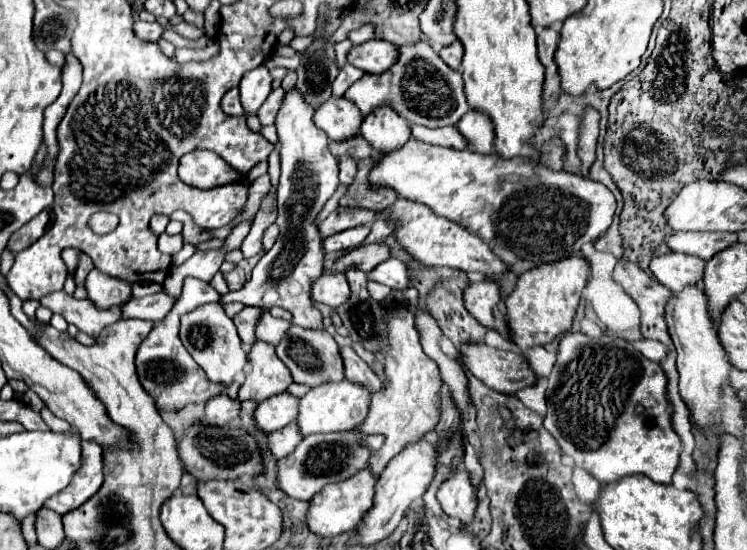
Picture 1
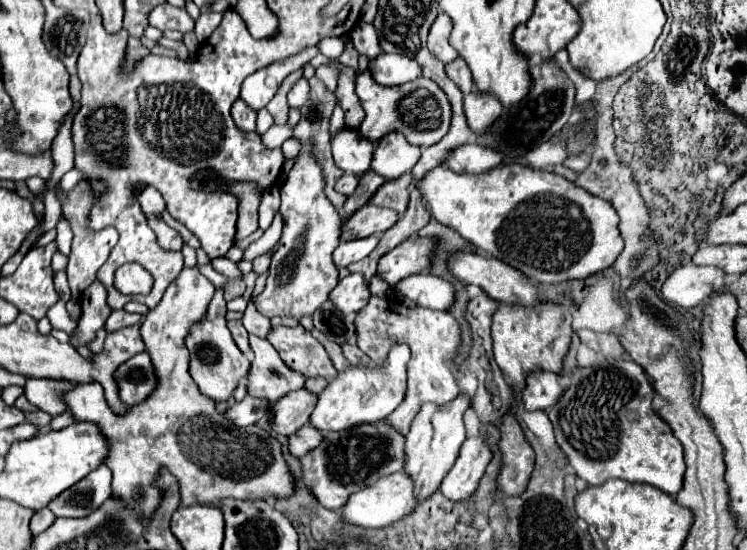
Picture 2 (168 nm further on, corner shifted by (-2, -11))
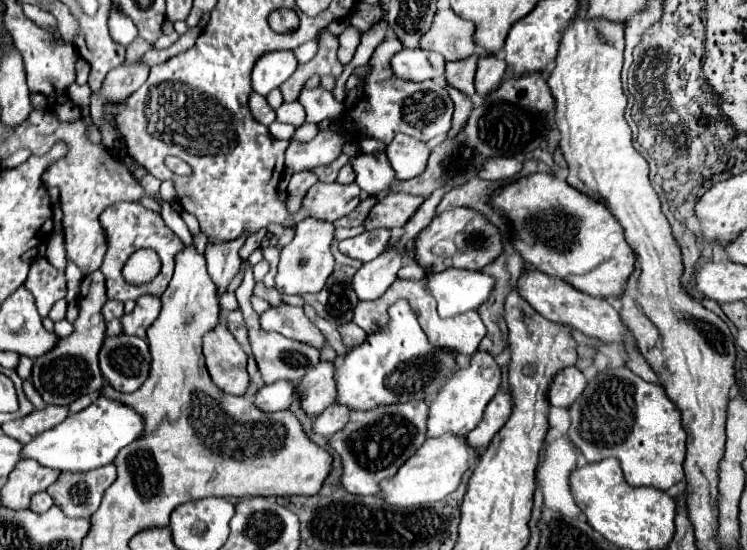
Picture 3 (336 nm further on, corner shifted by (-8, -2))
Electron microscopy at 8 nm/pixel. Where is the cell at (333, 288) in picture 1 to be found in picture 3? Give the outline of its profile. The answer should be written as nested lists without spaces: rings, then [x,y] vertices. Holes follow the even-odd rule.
[[[388,244],[382,258],[364,262],[356,270],[352,278],[352,290],[356,292],[358,300],[376,300],[396,280],[396,272],[400,268],[402,268],[402,256],[392,252]]]

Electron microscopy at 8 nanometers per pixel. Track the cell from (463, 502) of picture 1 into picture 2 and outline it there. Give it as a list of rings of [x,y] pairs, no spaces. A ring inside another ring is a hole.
[[[476,435],[466,439],[462,443],[456,463],[452,465],[448,475],[442,479],[440,491],[452,501],[466,499],[476,491],[478,481],[484,475],[490,459],[492,459],[492,449],[486,437]]]

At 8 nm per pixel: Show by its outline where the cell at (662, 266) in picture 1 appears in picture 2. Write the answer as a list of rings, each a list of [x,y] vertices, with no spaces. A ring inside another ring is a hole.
[[[684,265],[666,279],[662,285],[662,295],[666,301],[682,309],[692,309],[724,289],[724,275],[726,273],[718,267]]]

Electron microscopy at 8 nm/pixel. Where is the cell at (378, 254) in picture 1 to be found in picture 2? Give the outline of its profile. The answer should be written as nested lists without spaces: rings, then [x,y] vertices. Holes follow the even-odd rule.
[[[416,237],[414,241],[404,241],[390,253],[386,253],[378,263],[378,275],[396,285],[398,281],[430,271],[436,241],[432,237]]]

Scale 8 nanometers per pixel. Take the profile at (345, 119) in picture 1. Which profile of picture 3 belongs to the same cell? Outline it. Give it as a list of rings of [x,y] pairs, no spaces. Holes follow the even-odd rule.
[[[358,152],[354,158],[350,158],[350,166],[356,172],[356,184],[368,194],[380,194],[388,190],[390,182],[394,180],[394,170],[384,152]]]

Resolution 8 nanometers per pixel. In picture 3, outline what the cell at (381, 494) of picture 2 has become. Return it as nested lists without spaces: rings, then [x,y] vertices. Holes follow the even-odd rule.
[[[446,434],[444,438],[430,438],[400,466],[392,478],[380,482],[380,498],[398,508],[414,508],[438,502],[458,488],[462,474],[474,466],[476,460],[476,452],[466,444],[464,438],[456,438],[452,434]]]

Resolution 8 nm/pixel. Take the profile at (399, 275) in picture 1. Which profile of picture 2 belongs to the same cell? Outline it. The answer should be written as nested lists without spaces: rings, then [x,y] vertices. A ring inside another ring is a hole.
[[[430,273],[406,277],[396,285],[396,289],[408,299],[412,299],[416,305],[434,311],[448,311],[456,299],[454,285]]]

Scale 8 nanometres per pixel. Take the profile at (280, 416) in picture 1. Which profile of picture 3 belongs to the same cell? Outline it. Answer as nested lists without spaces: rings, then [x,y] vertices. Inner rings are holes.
[[[320,362],[314,366],[298,384],[298,394],[302,402],[302,410],[308,418],[316,418],[328,404],[336,398],[336,384],[334,384],[334,364]]]

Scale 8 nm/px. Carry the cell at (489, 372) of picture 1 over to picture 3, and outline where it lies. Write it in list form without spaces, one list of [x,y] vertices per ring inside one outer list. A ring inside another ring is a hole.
[[[570,366],[570,368],[558,370],[546,394],[550,406],[568,408],[578,398],[578,394],[584,390],[584,386],[586,386],[586,378],[582,376],[578,368]]]

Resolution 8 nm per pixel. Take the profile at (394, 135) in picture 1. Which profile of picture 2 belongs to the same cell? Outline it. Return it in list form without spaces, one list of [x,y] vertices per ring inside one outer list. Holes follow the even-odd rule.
[[[388,133],[374,151],[372,169],[382,175],[384,179],[392,181],[400,175],[412,171],[412,167],[420,159],[420,149],[416,145],[410,145],[404,135],[400,133]]]

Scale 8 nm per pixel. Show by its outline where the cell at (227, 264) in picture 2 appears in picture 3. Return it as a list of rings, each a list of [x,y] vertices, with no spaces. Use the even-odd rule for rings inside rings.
[[[242,260],[240,272],[244,274],[244,280],[242,280],[242,284],[238,286],[238,290],[236,290],[236,298],[238,298],[240,310],[244,312],[244,320],[246,320],[246,324],[248,324],[250,346],[252,346],[252,352],[254,352],[258,370],[260,370],[260,374],[262,374],[262,380],[264,380],[266,384],[272,384],[272,382],[278,382],[278,380],[298,382],[310,368],[314,368],[314,366],[320,362],[320,352],[318,352],[318,350],[312,350],[312,346],[304,346],[304,344],[292,342],[290,338],[284,338],[284,336],[280,336],[278,332],[266,332],[266,330],[262,330],[262,326],[260,326],[260,316],[258,316],[258,314],[252,310],[252,306],[250,306],[250,296],[252,296],[252,290],[254,290],[254,276],[252,276],[252,266],[250,266],[248,260]]]

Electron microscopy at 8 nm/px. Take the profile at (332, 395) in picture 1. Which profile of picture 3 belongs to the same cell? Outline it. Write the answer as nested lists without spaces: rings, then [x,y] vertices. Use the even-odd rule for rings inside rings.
[[[398,300],[390,308],[390,324],[338,360],[334,372],[336,402],[350,410],[372,410],[386,404],[426,400],[426,396],[430,398],[440,390],[456,366],[458,360],[452,354],[428,344],[408,302]]]

